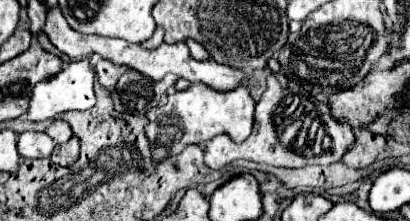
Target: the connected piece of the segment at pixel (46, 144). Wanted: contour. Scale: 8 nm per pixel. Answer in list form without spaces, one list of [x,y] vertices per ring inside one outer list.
[[[26,131],[20,133],[18,137],[18,151],[22,157],[28,159],[38,159],[38,157],[50,157],[54,151],[54,141],[46,133],[36,133],[36,131]]]

